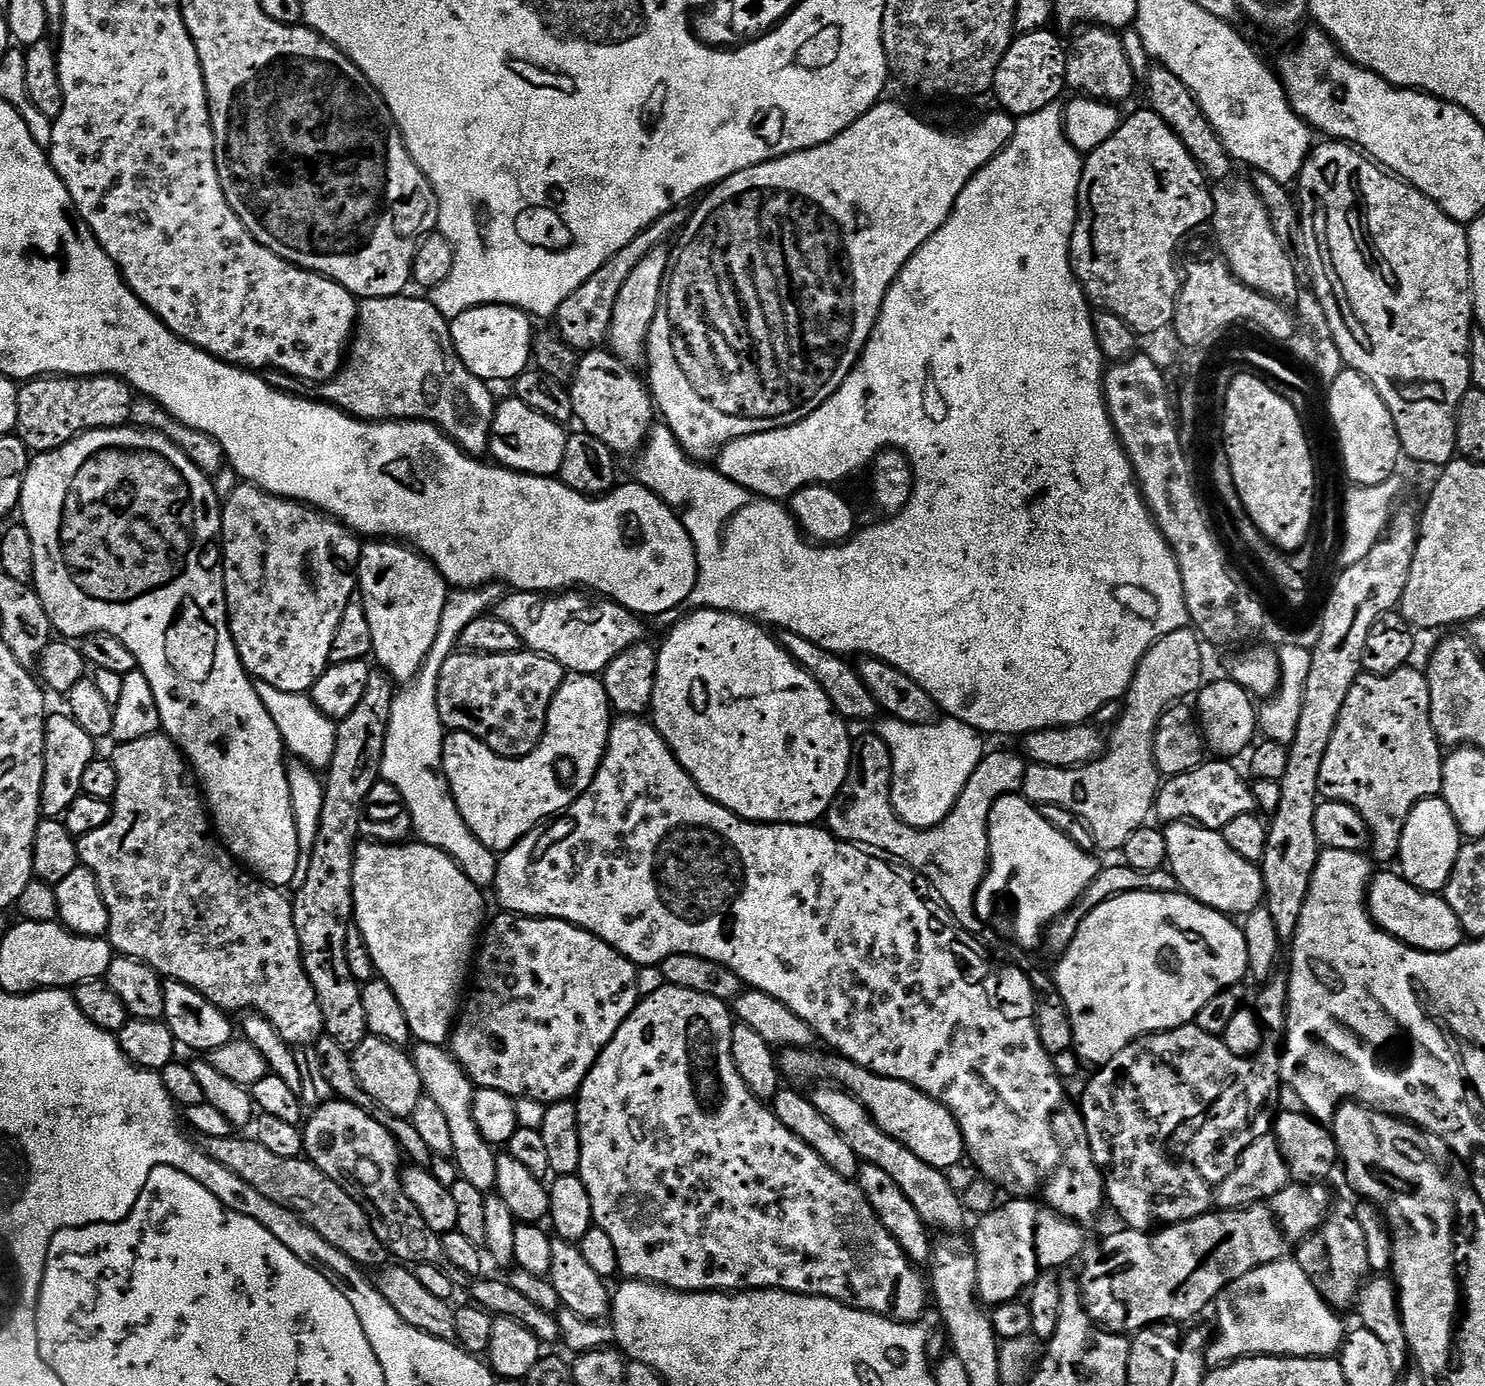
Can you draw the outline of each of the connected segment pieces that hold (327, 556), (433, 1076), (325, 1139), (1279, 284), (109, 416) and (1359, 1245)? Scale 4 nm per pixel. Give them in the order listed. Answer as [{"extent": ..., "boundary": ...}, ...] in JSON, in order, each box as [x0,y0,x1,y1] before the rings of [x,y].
[{"extent":[220,482,361,693],"boundary":[[[240,482],[230,498],[223,501],[220,517],[220,534],[222,537],[222,563],[224,566],[224,597],[228,607],[228,629],[232,632],[232,641],[238,650],[240,660],[248,675],[274,686],[278,690],[311,693],[314,682],[326,671],[330,663],[330,646],[334,646],[334,630],[338,630],[338,622],[342,619],[342,610],[346,610],[346,602],[358,588],[358,569],[360,567],[361,541],[351,528],[345,528],[331,516],[295,500],[286,500],[282,496],[271,496],[263,492],[255,484]]]},{"extent":[411,1044,498,1194],"boundary":[[[439,1044],[415,1045],[416,1052],[411,1053],[414,1066],[418,1066],[418,1078],[422,1078],[422,1086],[427,1099],[438,1102],[442,1109],[442,1115],[450,1125],[450,1134],[454,1141],[454,1150],[451,1159],[456,1161],[456,1168],[460,1171],[460,1179],[470,1182],[470,1186],[478,1186],[478,1190],[488,1194],[495,1189],[498,1178],[497,1153],[493,1145],[482,1138],[478,1126],[474,1122],[474,1110],[472,1109],[472,1094],[474,1085],[468,1079],[468,1075],[462,1070],[462,1066],[452,1056],[447,1047]]]},{"extent":[303,1100,465,1286],"boundary":[[[332,1100],[329,1104],[322,1105],[311,1116],[312,1113],[303,1125],[304,1151],[307,1159],[311,1160],[314,1166],[318,1166],[318,1170],[322,1170],[322,1174],[334,1178],[334,1182],[338,1182],[338,1186],[342,1186],[342,1190],[346,1190],[346,1194],[350,1194],[350,1198],[354,1198],[358,1202],[358,1206],[362,1206],[362,1210],[366,1210],[366,1214],[374,1226],[374,1234],[378,1234],[378,1238],[389,1253],[397,1261],[408,1266],[418,1264],[438,1266],[444,1271],[446,1278],[450,1278],[453,1286],[459,1285],[460,1280],[465,1279],[464,1272],[458,1270],[458,1266],[454,1266],[454,1262],[450,1262],[450,1258],[446,1258],[441,1233],[429,1230],[422,1214],[418,1214],[418,1206],[414,1206],[414,1202],[410,1202],[410,1198],[406,1196],[402,1179],[402,1163],[400,1164],[400,1160],[402,1161],[400,1145],[390,1134],[388,1127],[378,1123],[371,1111],[368,1113],[366,1109],[359,1108],[358,1105],[351,1104],[348,1100]]]},{"extent":[1210,179,1301,302],"boundary":[[[1251,179],[1221,180],[1212,188],[1212,214],[1210,228],[1216,231],[1215,243],[1232,273],[1248,288],[1261,292],[1281,302],[1296,302],[1301,288],[1295,268],[1293,253],[1274,234],[1270,214],[1256,192]]]},{"extent":[15,376,134,453],"boundary":[[[49,376],[29,380],[18,394],[18,422],[15,435],[28,448],[29,453],[53,452],[83,432],[99,428],[123,428],[132,418],[134,389],[119,376]]]},{"extent":[1294,1191,1370,1310],"boundary":[[[1351,1191],[1348,1192],[1338,1196],[1322,1227],[1301,1240],[1294,1253],[1296,1263],[1302,1266],[1302,1270],[1306,1270],[1318,1294],[1322,1294],[1324,1301],[1337,1310],[1351,1309],[1355,1305],[1361,1286],[1370,1276],[1366,1258],[1366,1234],[1362,1234],[1362,1226],[1356,1217],[1358,1200]]]}]

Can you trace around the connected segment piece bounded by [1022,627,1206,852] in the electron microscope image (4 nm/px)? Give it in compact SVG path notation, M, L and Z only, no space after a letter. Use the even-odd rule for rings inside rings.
M1191 627L1179 628L1156 640L1142 658L1128 687L1120 719L1111 729L1112 736L1110 732L1107 737L1103 756L1076 768L1029 763L1024 769L1024 799L1037 806L1053 804L1073 812L1092 827L1098 847L1108 852L1123 849L1126 838L1130 838L1134 830L1145 827L1153 815L1156 794L1162 783L1162 773L1154 758L1156 727L1167 708L1188 698L1184 696L1199 693L1205 683L1203 647L1201 637Z

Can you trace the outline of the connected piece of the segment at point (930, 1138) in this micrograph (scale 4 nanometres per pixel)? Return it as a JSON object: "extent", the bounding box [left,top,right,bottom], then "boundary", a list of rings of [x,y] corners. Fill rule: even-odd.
{"extent":[779,1046,966,1170],"boundary":[[[788,1046],[779,1053],[781,1073],[792,1080],[816,1080],[812,1082],[835,1081],[852,1096],[858,1098],[866,1106],[875,1122],[890,1138],[902,1142],[922,1162],[941,1170],[949,1170],[966,1156],[962,1130],[952,1116],[952,1111],[942,1106],[934,1098],[920,1092],[901,1080],[879,1076],[868,1068],[858,1066],[852,1060],[845,1060],[836,1054],[823,1056],[820,1052],[812,1052],[808,1046]],[[833,1076],[833,1078],[831,1077]],[[836,1079],[836,1080],[835,1080]]]}

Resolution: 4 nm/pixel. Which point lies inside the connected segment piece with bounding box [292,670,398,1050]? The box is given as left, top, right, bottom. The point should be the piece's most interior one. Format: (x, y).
(322, 909)

